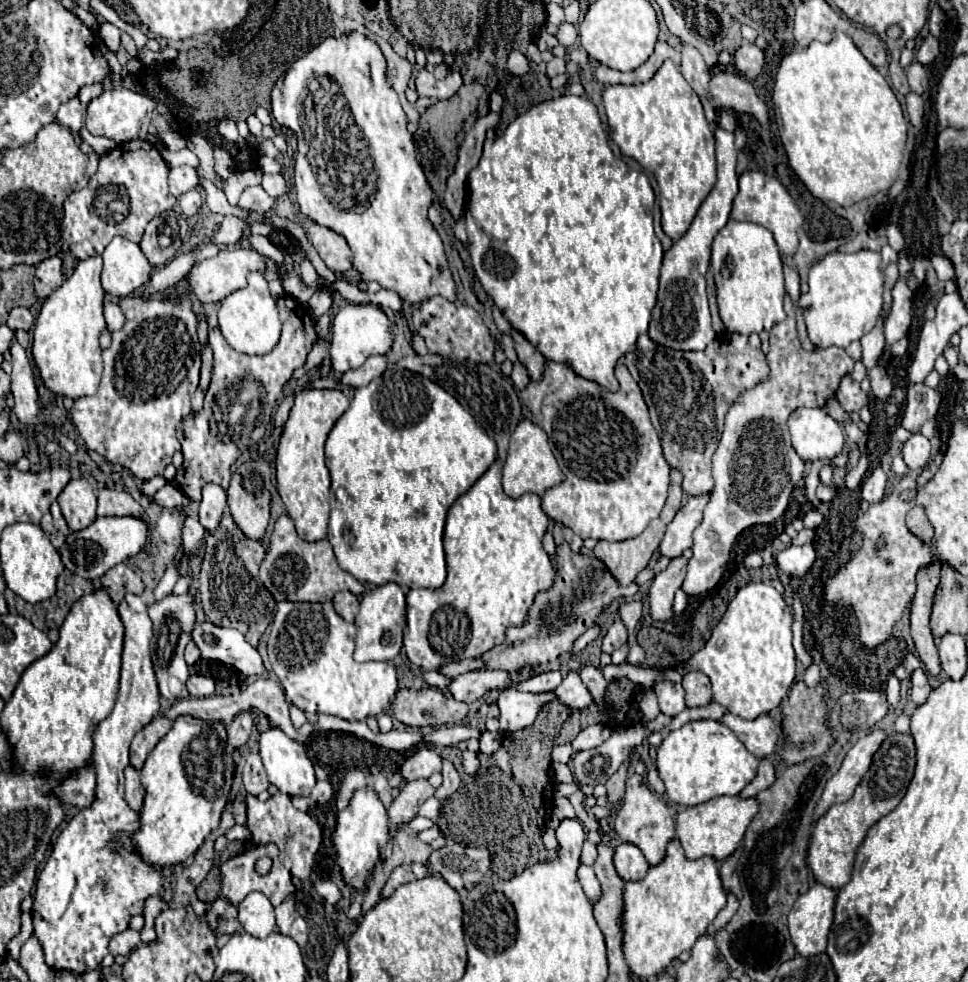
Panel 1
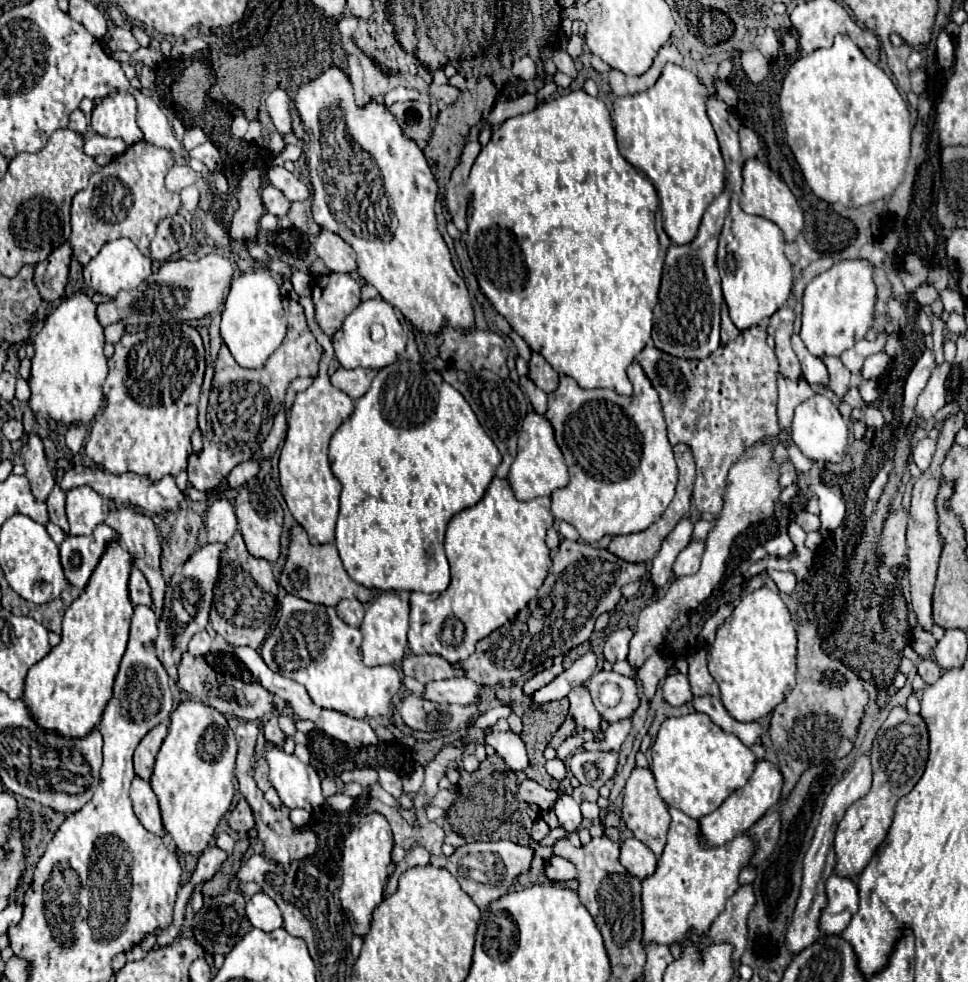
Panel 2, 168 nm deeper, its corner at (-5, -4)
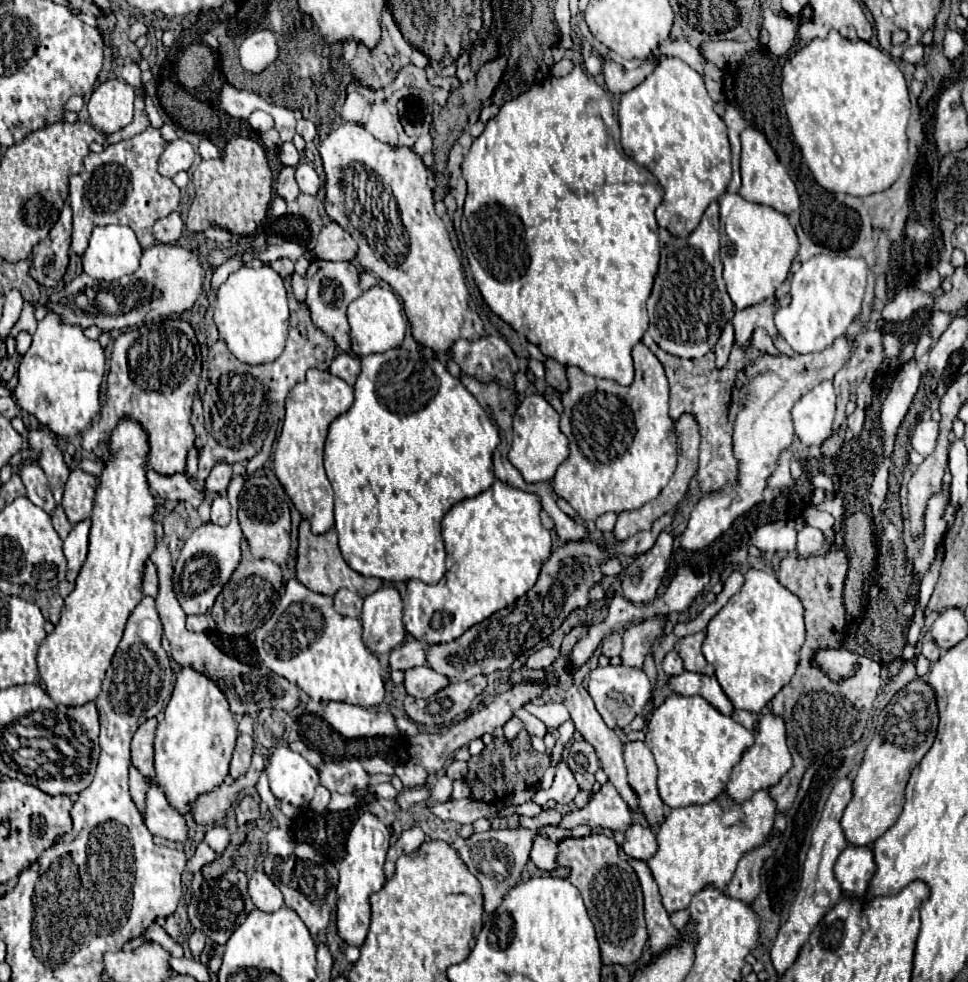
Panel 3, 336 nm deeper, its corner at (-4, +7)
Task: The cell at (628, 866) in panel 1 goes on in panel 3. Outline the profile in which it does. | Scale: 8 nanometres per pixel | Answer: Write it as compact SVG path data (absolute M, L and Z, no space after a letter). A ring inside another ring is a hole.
M631 825L625 833L625 843L621 845L625 849L625 853L633 859L641 859L647 861L651 859L651 855L655 855L657 851L657 839L655 839L655 831L651 827L645 825Z

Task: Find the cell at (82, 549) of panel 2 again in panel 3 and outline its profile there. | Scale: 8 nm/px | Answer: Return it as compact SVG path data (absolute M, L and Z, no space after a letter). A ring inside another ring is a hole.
M89 519L77 523L73 527L73 531L69 533L69 537L63 541L63 551L67 561L67 581L75 581L75 577L79 575L79 569L85 563L87 557L87 545L89 545Z

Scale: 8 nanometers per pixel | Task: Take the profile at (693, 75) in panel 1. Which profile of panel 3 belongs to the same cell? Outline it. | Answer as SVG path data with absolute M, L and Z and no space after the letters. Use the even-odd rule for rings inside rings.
M725 193L719 199L719 207L723 279L735 307L745 309L775 295L775 289L787 279L791 263L797 257L799 239L789 219L773 207L749 203L737 193Z

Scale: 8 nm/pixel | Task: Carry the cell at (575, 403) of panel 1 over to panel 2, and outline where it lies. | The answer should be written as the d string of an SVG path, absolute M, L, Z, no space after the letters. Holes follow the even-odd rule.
M638 362L630 364L628 378L634 386L634 392L628 398L616 394L614 390L584 390L568 376L560 376L558 388L548 394L548 410L544 416L552 422L556 444L562 450L570 472L568 486L552 494L550 512L556 520L572 524L584 542L598 542L604 536L646 530L656 522L656 518L660 518L674 498L678 470L672 446L666 438L666 424L658 394Z

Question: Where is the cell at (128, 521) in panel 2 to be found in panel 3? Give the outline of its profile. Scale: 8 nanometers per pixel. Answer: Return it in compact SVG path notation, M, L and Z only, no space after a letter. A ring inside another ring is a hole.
M163 539L157 541L157 547L151 555L151 561L157 565L157 571L159 571L159 595L157 595L157 611L159 611L159 617L161 617L161 623L163 623L163 629L165 629L165 637L169 639L171 643L171 655L173 659L181 665L181 667L193 667L197 669L199 673L211 677L217 681L219 689L227 695L229 699L229 705L231 705L231 711L237 713L237 715L257 715L261 709L265 707L273 707L273 709L283 709L283 711L293 711L299 701L301 701L301 691L299 687L291 685L285 677L269 671L265 667L265 673L259 669L253 669L249 665L243 665L239 663L237 659L225 655L223 651L219 651L213 641L205 635L205 633L191 633L185 629L185 611L181 609L177 597L175 597L175 591L173 591L173 565L171 565L171 557L169 557L169 551L163 543Z

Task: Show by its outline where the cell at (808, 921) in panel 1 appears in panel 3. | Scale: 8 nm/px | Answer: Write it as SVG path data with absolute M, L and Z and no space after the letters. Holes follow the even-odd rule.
M849 845L835 863L835 875L841 883L841 889L853 893L855 897L863 897L867 893L875 869L877 865L871 847Z

